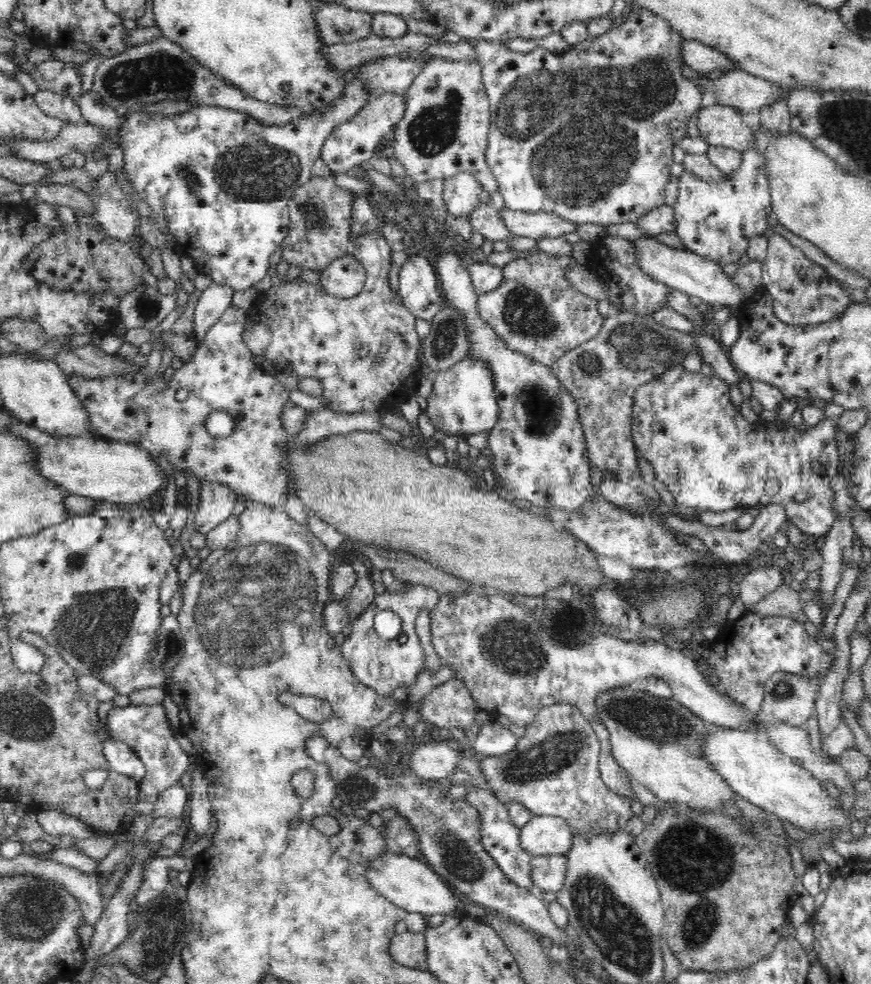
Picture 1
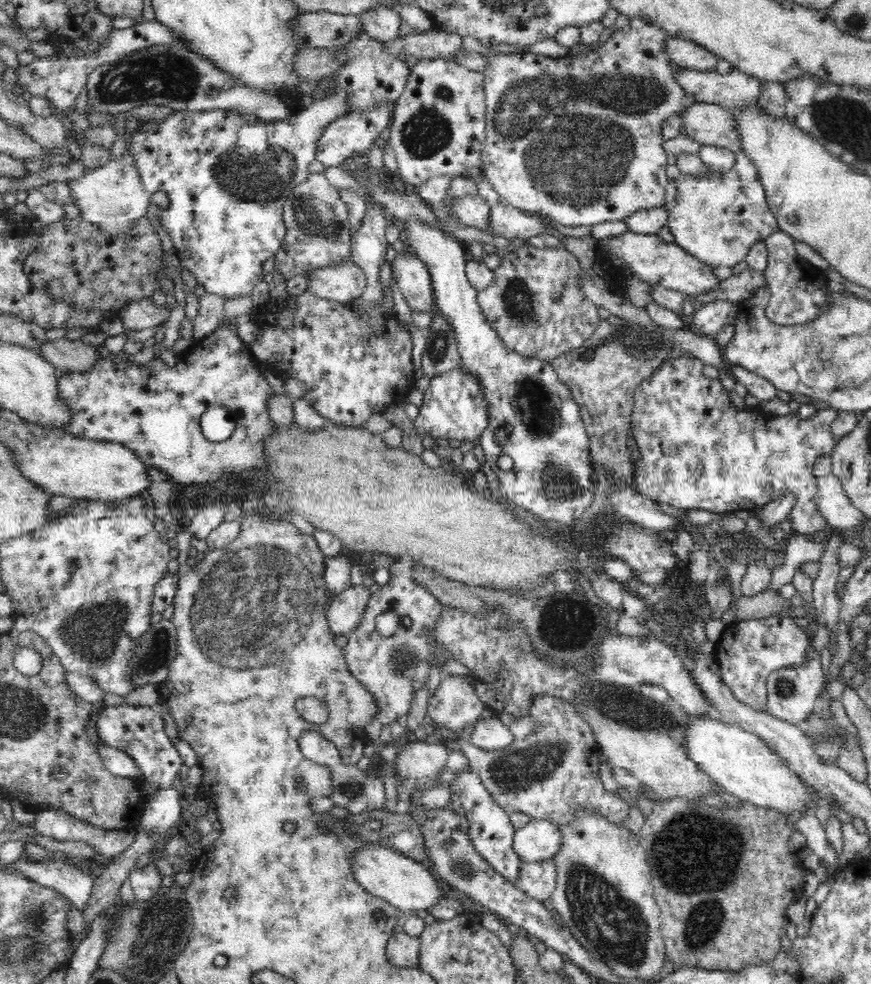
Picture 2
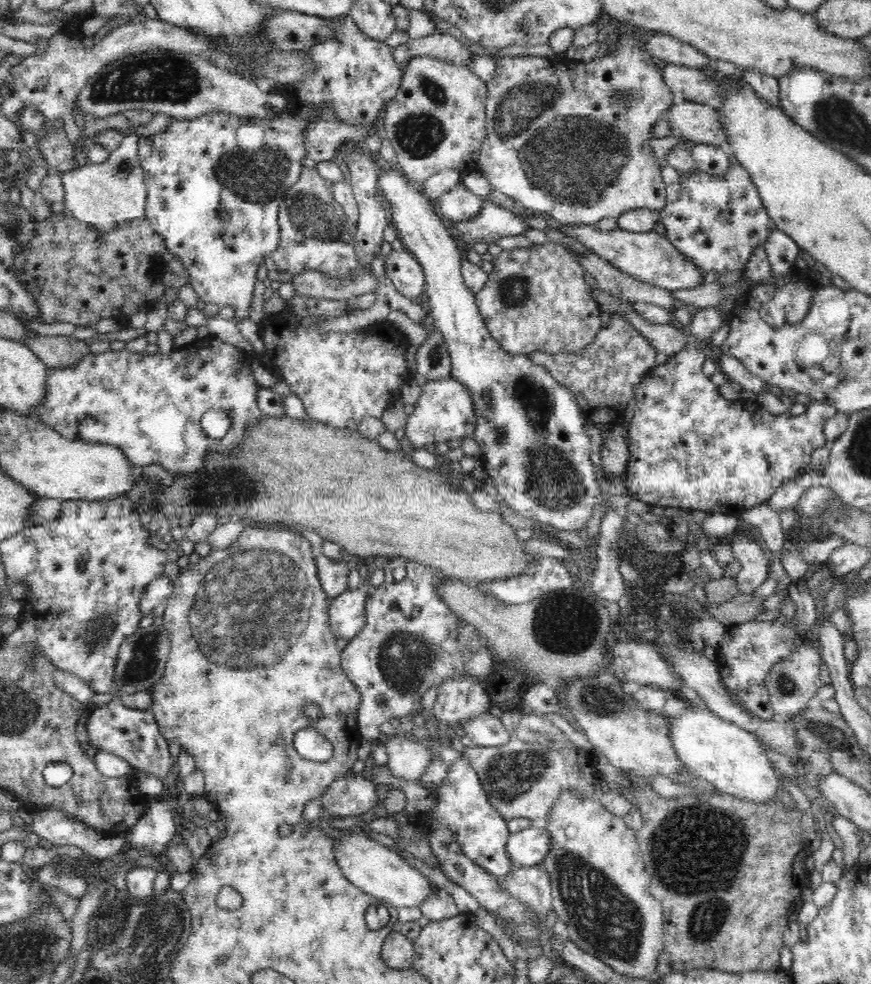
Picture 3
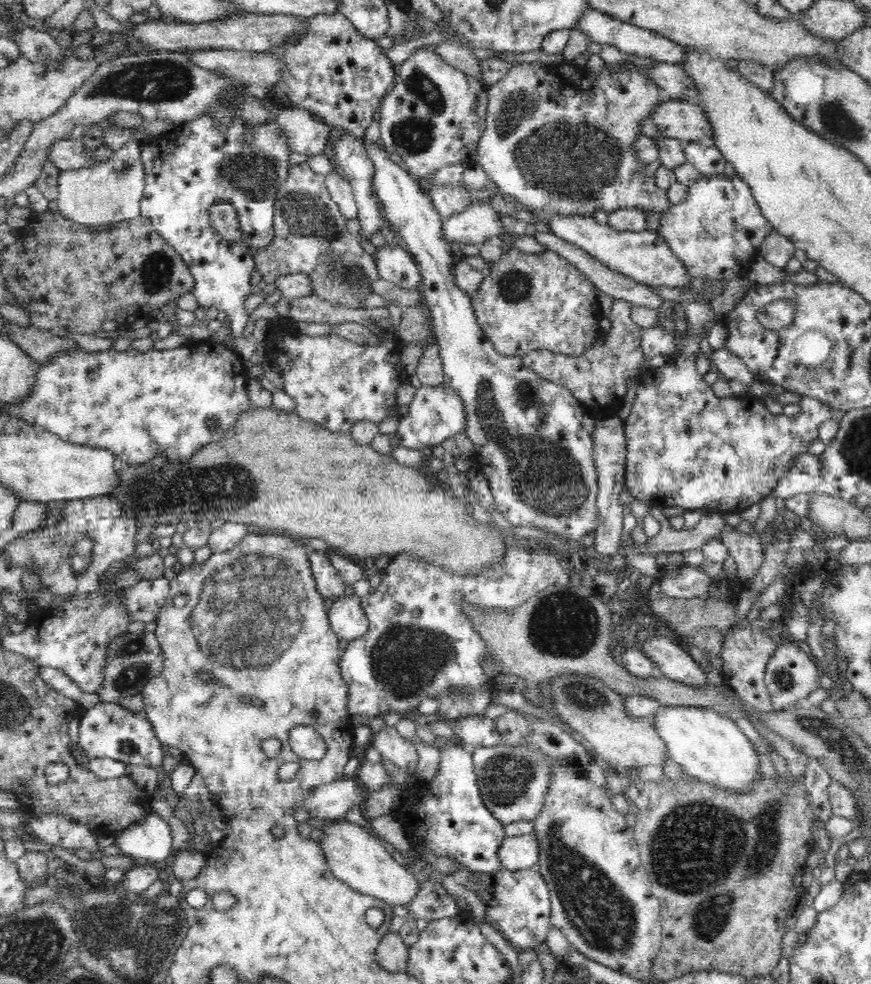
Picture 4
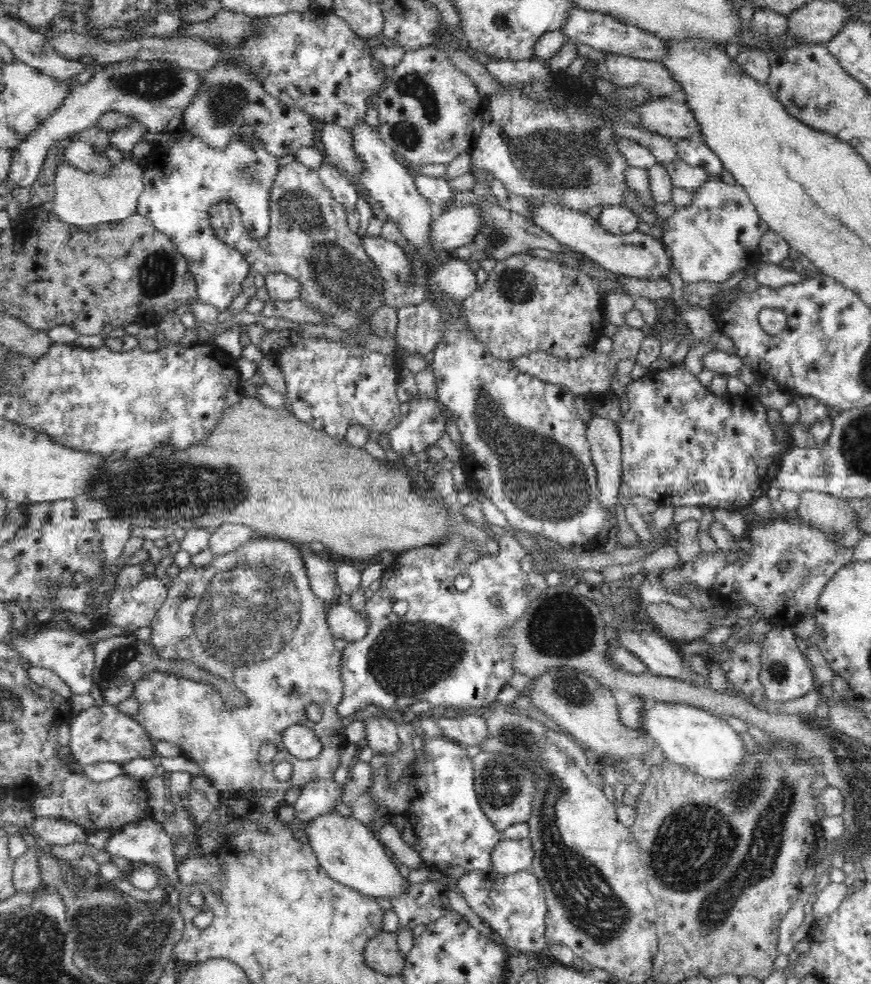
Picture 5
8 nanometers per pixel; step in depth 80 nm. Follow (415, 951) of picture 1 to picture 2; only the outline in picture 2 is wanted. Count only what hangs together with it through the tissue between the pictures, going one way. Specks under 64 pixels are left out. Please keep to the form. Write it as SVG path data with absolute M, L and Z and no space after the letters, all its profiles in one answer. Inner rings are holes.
M398 930L390 936L386 958L391 965L412 968L418 964L420 937L408 936Z

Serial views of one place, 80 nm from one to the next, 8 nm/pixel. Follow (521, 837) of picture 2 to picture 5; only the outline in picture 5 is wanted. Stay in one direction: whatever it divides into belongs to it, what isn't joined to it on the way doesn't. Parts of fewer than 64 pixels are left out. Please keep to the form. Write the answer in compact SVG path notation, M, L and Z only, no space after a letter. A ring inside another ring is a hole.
M526 837L522 840L500 840L490 855L492 870L500 875L513 875L530 869L534 858L531 841Z

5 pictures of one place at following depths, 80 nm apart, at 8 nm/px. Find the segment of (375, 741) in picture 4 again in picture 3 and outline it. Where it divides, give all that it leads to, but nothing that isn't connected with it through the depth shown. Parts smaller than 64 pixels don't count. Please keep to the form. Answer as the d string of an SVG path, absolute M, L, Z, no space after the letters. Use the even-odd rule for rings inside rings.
M400 732L394 735L381 737L382 747L388 755L387 765L391 773L404 780L418 780L428 762L430 762L431 751L439 746L430 742L418 741Z

